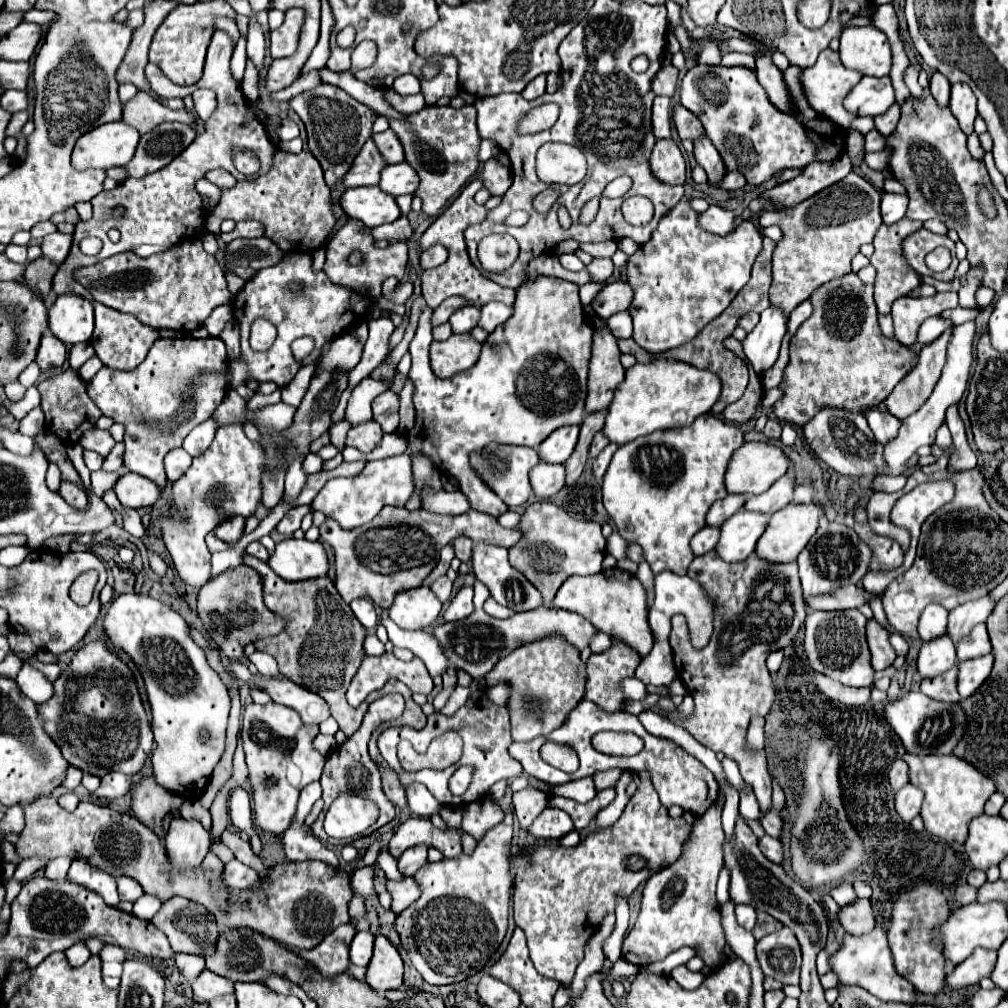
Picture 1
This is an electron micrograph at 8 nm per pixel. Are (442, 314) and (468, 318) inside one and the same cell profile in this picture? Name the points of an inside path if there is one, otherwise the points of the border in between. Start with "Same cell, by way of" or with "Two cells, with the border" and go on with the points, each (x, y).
Two cells, with the border (449, 322), (452, 313), (455, 313), (460, 307), (464, 307), (464, 305), (471, 304)

